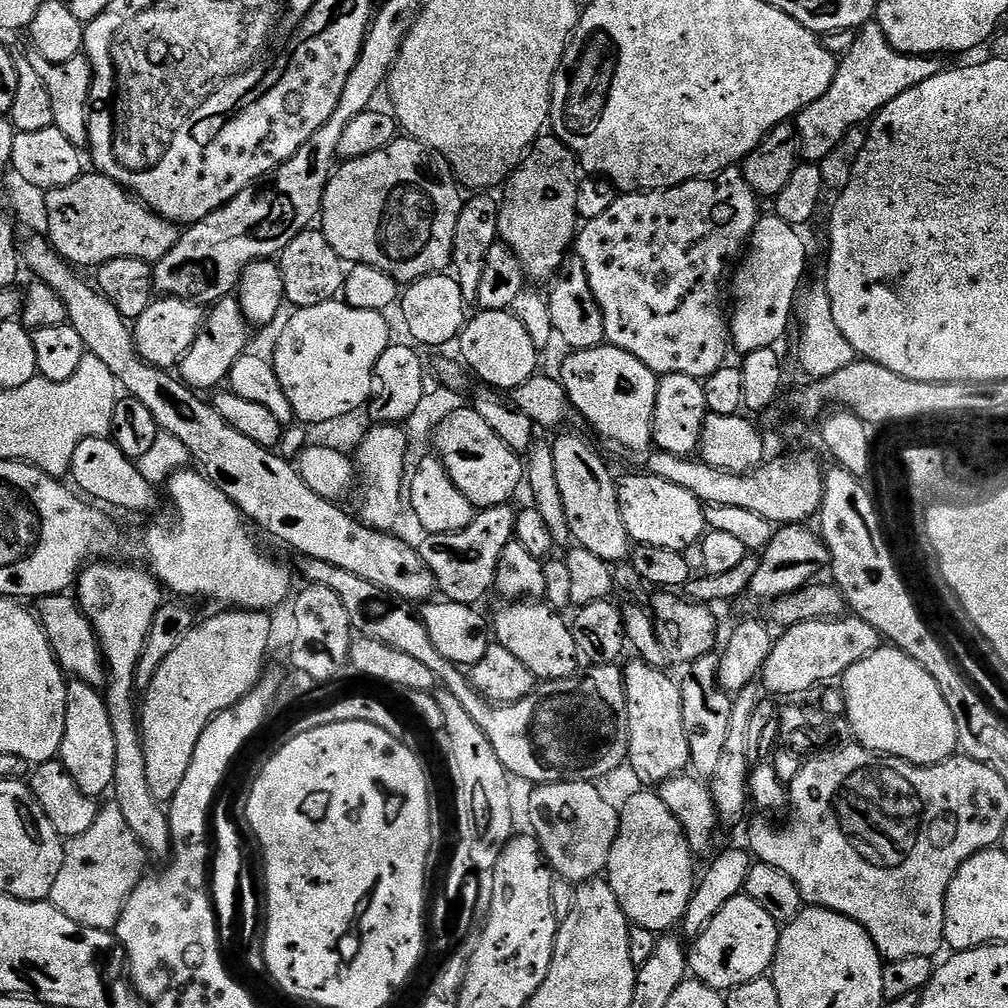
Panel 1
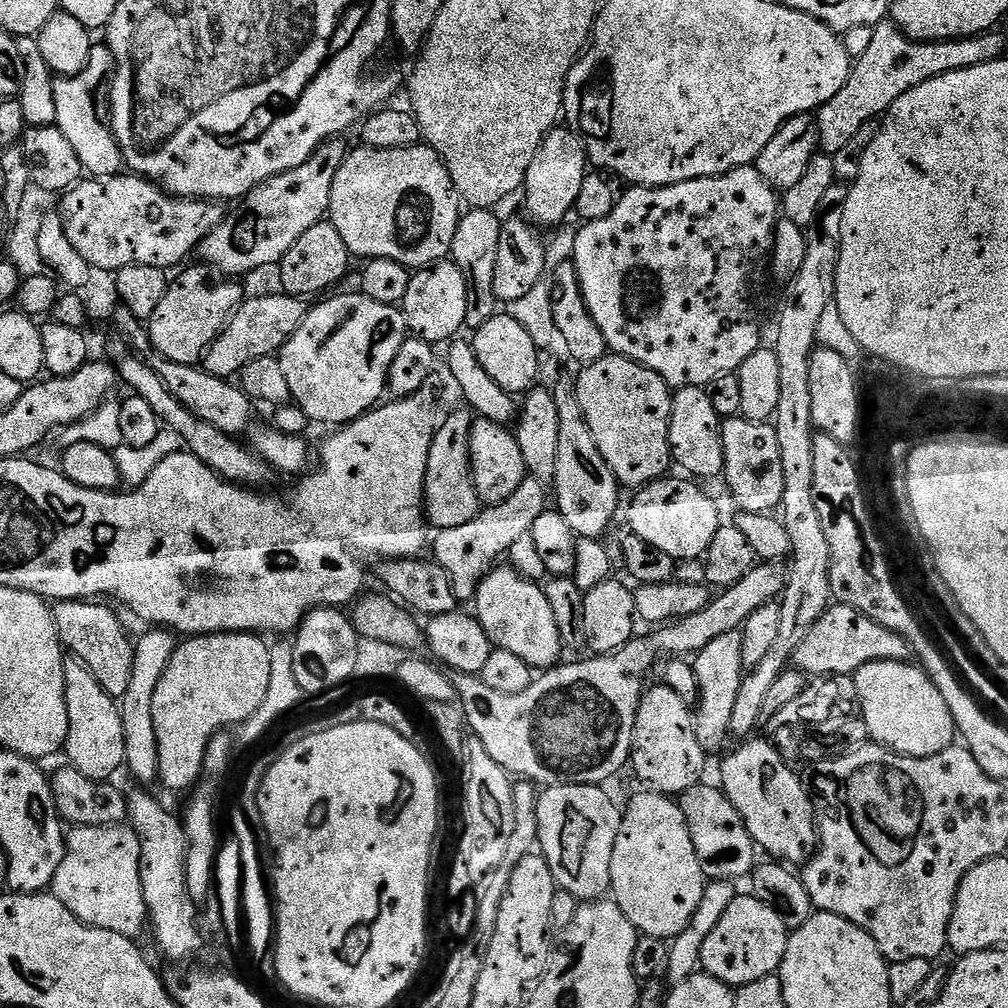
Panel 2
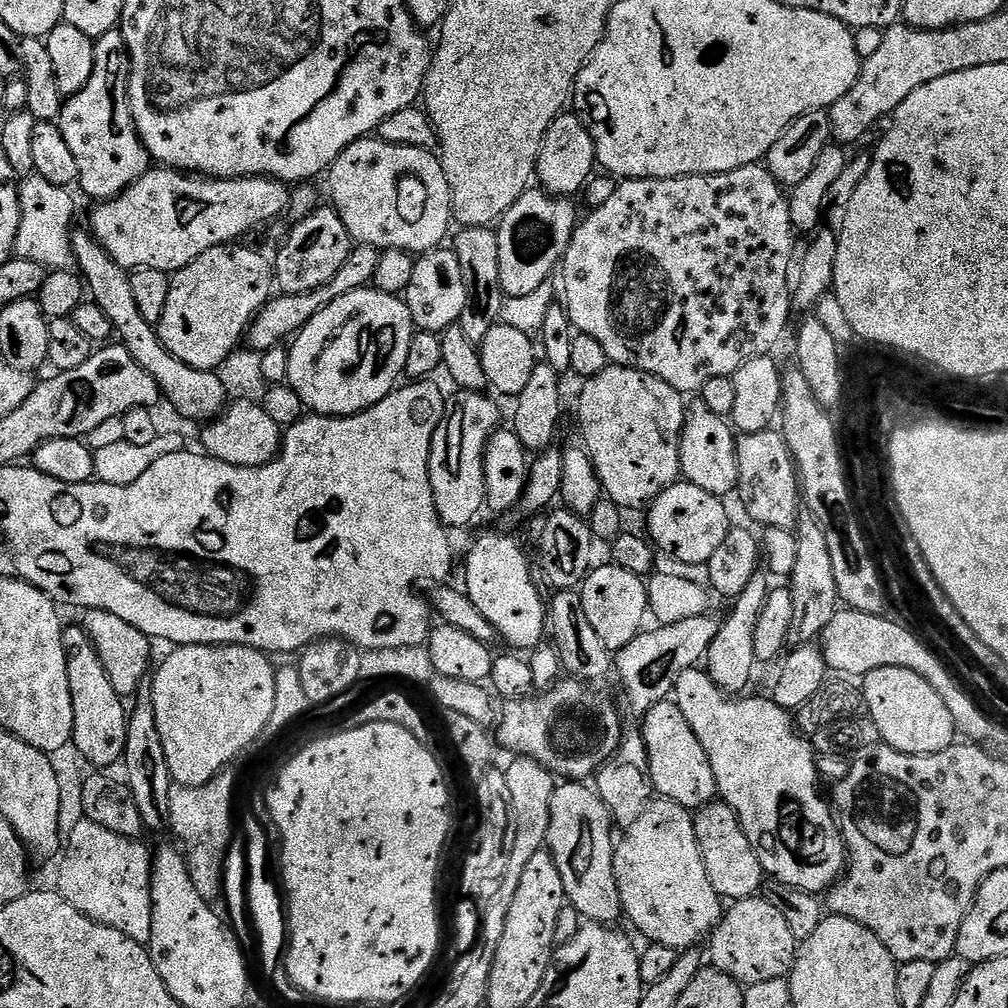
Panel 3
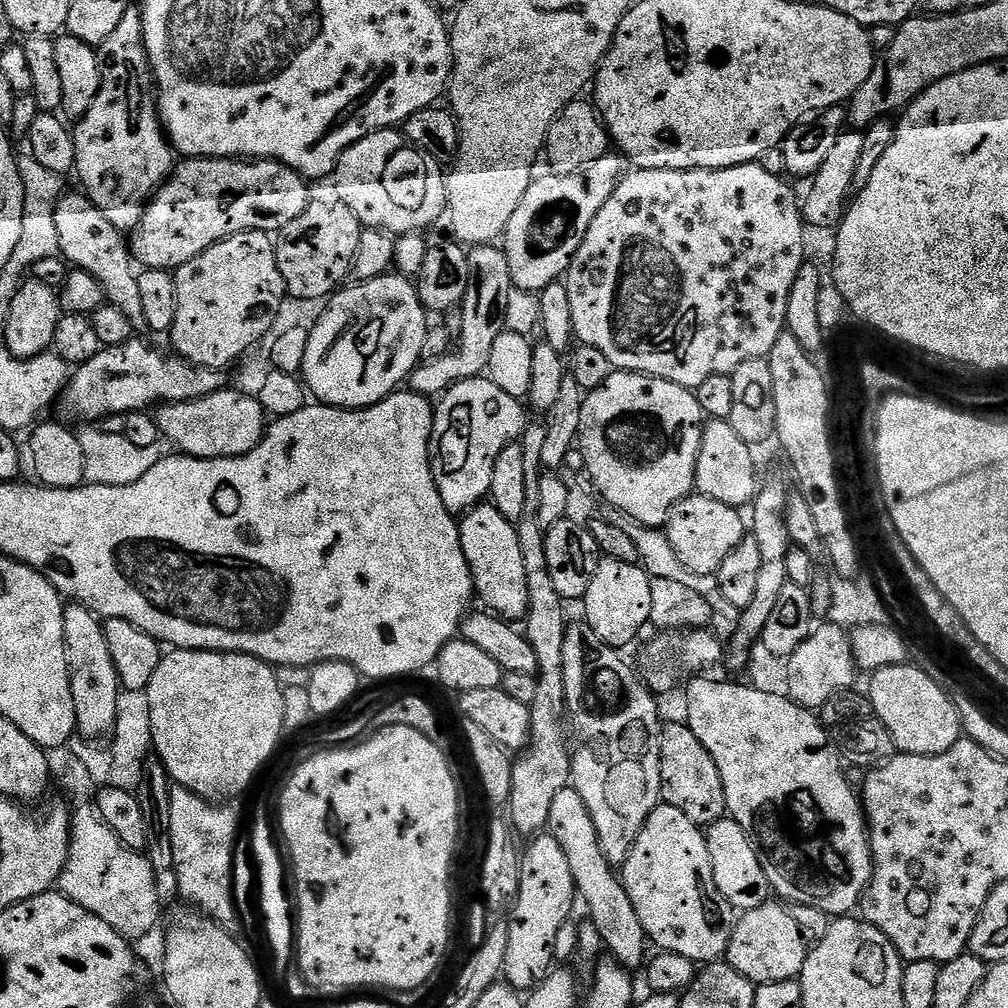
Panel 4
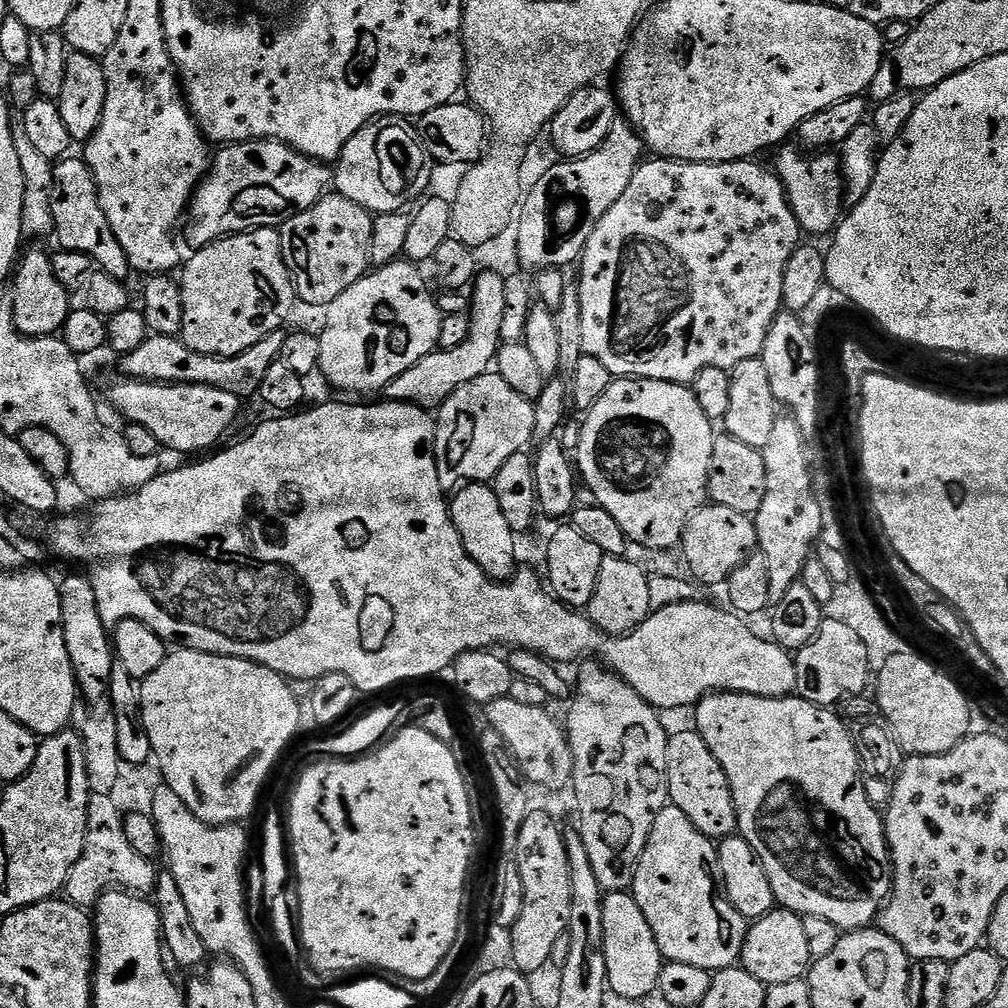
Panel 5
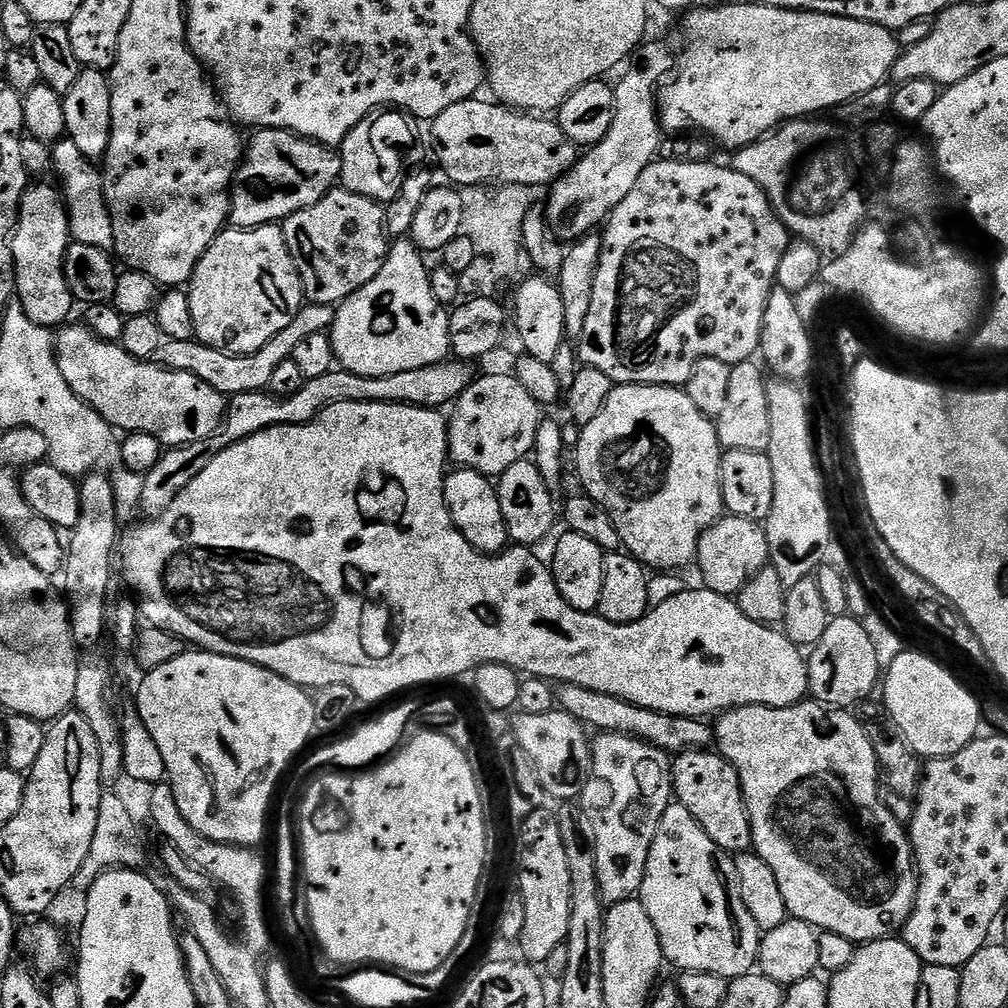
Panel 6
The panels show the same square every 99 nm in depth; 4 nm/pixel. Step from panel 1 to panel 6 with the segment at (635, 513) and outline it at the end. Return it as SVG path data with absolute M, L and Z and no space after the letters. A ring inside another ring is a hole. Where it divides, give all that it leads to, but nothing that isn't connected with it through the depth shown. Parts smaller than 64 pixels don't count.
M725 515L717 524L704 531L694 561L695 567L700 567L703 587L729 598L736 597L746 582L768 563L768 543L763 527L755 520L730 515Z

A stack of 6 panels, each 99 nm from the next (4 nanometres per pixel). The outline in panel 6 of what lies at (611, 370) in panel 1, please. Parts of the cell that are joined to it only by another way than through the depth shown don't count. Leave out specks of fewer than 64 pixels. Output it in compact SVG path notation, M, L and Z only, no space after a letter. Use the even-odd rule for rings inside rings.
M616 384L610 398L606 398L606 406L602 406L602 410L598 410L598 418L594 418L594 422L583 425L579 432L580 441L576 444L576 472L580 475L581 482L584 483L583 491L590 498L594 498L594 502L598 502L598 506L602 506L606 510L606 514L618 530L623 551L639 560L648 570L680 570L676 568L684 568L687 564L691 565L695 561L698 542L702 538L702 534L707 528L717 524L726 512L720 485L722 449L715 423L710 417L702 414L702 410L698 410L698 406L694 406L694 402L690 402L687 391L681 390L679 387L667 384Z

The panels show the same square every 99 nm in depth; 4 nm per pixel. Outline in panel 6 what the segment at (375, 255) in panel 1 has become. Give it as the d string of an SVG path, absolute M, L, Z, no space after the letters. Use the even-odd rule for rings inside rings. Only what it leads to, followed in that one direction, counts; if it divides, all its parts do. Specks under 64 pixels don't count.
M377 110L358 122L338 148L343 187L377 202L393 200L402 190L413 167L411 164L416 160L416 132L411 123L413 121L400 110Z

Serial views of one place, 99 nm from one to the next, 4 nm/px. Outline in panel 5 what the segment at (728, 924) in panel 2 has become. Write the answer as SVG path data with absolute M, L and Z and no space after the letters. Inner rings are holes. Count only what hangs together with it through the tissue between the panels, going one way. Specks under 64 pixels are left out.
M779 906L767 912L761 920L755 921L749 927L739 963L750 974L754 974L758 982L766 986L805 979L814 963L814 958L810 954L810 942L806 940L804 917Z

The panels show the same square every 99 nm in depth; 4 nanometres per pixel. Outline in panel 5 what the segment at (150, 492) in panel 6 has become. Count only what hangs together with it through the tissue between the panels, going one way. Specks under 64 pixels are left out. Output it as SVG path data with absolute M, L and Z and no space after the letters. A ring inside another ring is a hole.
M477 271L476 279L470 285L470 334L462 346L454 346L449 352L437 350L422 358L410 370L398 374L382 390L385 401L393 404L416 404L419 408L429 410L439 409L440 405L458 390L458 386L466 386L466 382L474 382L482 374L486 374L496 363L496 356L500 352L503 341L502 320L506 311L507 282L505 277Z

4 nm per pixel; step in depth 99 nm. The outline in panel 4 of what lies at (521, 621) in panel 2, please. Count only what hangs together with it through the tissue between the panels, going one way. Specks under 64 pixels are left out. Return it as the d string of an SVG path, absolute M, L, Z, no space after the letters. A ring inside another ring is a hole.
M481 502L463 513L459 521L460 541L472 571L472 587L487 611L509 621L520 622L528 615L526 566L522 566L522 546L516 524L502 518L491 502Z

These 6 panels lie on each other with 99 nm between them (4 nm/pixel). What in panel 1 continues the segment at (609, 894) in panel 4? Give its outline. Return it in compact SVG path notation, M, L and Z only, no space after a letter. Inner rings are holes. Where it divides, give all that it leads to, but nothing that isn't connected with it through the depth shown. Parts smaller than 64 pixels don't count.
M575 780L561 784L541 784L533 787L532 797L528 800L528 820L532 823L531 835L540 843L540 849L555 875L562 880L570 880L579 886L585 880L595 880L607 869L610 850L614 846L614 838L620 829L620 812L599 792L592 782Z

